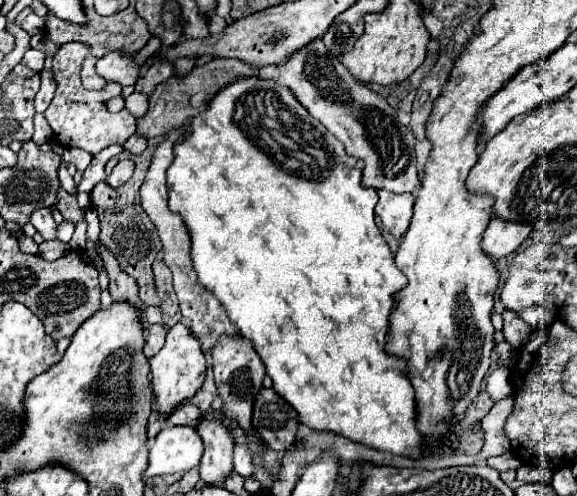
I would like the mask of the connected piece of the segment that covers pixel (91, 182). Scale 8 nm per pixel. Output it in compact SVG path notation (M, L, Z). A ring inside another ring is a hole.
M110 145L110 147L106 147L104 151L96 153L96 155L92 157L92 163L88 165L88 169L82 173L82 181L80 181L78 189L80 189L80 191L92 191L96 183L106 181L104 165L108 163L108 159L110 159L110 157L114 157L114 155L122 153L122 151L124 151L124 147L122 147L122 145Z

